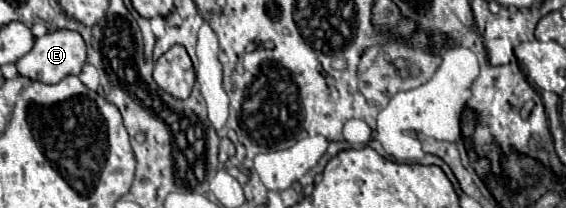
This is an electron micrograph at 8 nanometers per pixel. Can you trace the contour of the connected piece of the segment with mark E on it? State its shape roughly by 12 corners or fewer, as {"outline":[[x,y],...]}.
{"outline":[[75,31],[39,37],[17,61],[23,77],[59,83],[79,75],[85,43]]}

